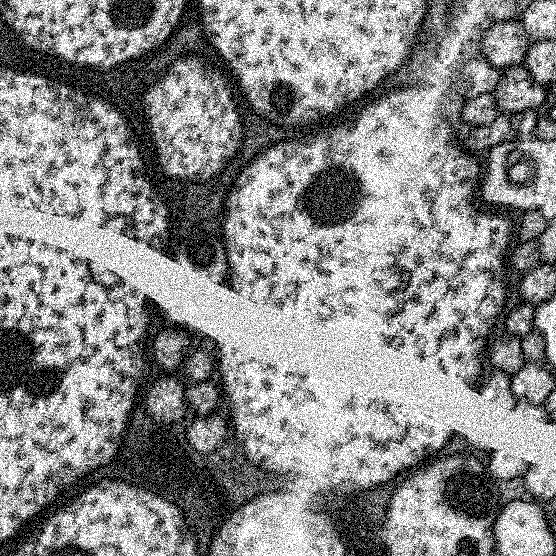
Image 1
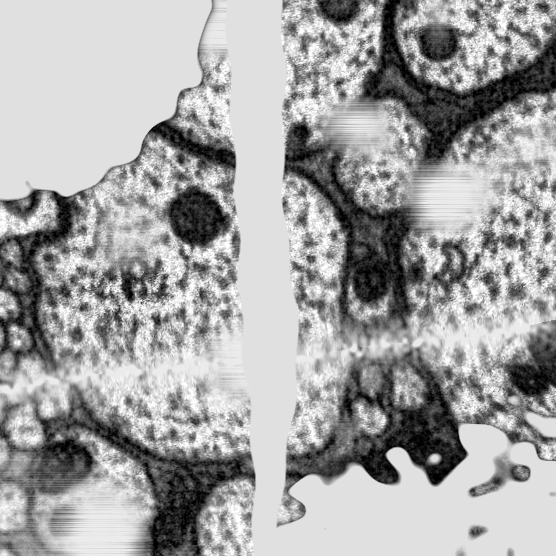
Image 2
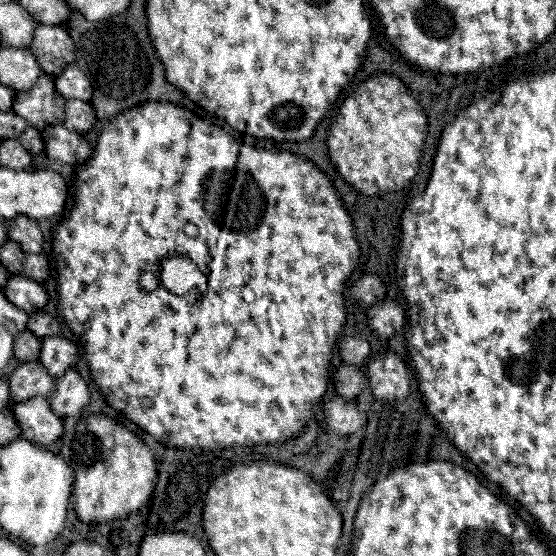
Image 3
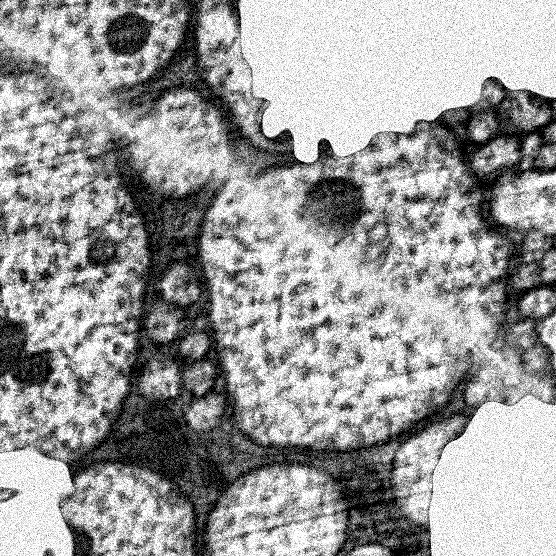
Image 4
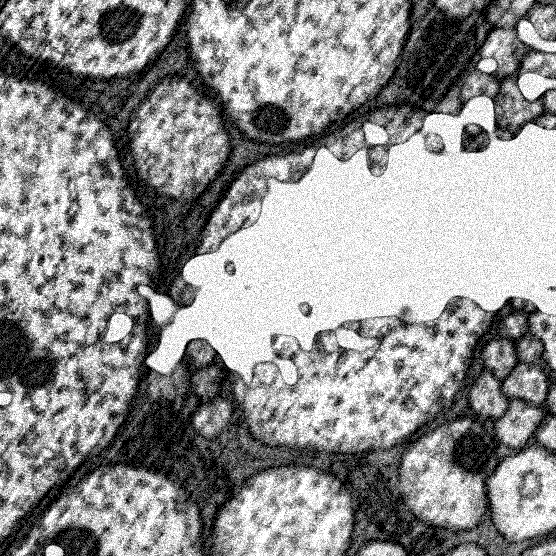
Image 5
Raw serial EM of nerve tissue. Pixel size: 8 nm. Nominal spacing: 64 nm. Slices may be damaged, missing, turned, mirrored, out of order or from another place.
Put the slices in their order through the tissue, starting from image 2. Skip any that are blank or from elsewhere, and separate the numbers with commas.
2, 1, 4, 5, 3

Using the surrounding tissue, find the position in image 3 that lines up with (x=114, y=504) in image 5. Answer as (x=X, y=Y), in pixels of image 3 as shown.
(x=441, y=504)

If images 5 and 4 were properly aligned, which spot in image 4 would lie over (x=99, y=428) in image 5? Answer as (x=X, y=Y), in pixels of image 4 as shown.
(x=92, y=423)

